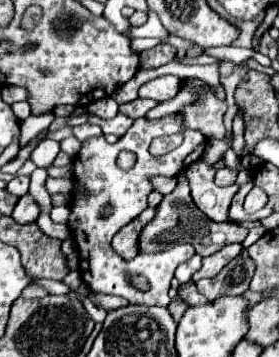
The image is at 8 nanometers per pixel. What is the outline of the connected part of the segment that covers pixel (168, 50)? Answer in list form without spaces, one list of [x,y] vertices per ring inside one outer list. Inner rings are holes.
[[[162,43],[162,45],[156,45],[152,49],[146,49],[140,53],[140,67],[142,69],[156,69],[156,67],[162,67],[166,63],[170,63],[176,55],[176,49]]]

